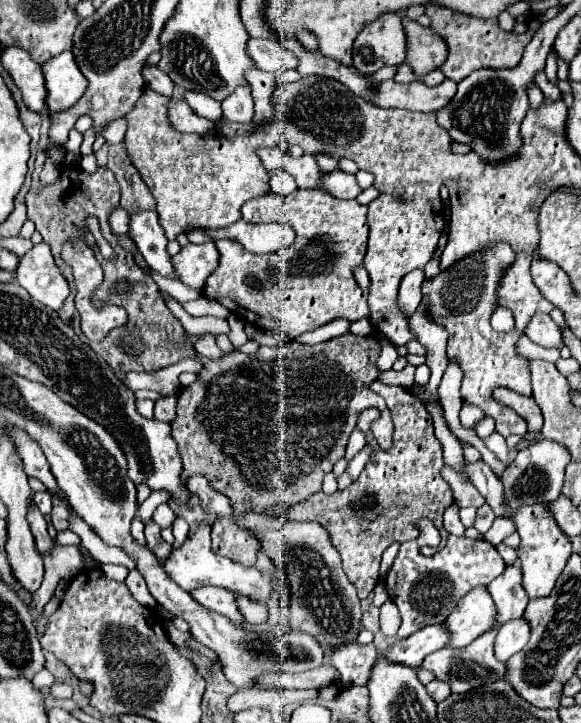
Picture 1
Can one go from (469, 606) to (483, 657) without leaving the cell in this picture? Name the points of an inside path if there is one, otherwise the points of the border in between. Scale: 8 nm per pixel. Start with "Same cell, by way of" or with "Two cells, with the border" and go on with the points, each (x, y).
Two cells, with the border (448, 645), (451, 648), (463, 649), (473, 642), (475, 638), (487, 633), (487, 630), (495, 626)

